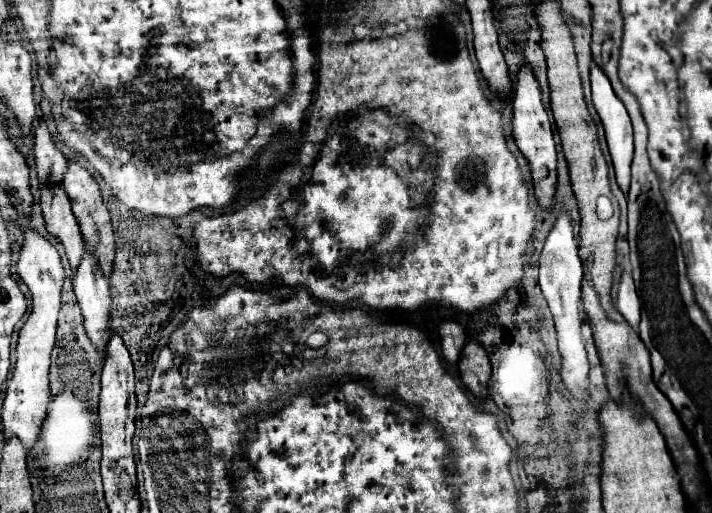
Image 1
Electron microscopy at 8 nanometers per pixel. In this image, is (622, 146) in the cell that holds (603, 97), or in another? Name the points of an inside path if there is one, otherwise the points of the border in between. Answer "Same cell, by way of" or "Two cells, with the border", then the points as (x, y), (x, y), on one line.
Same cell, by way of (610, 122)

